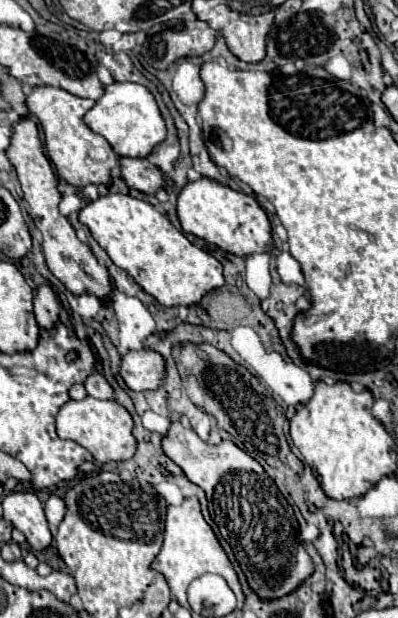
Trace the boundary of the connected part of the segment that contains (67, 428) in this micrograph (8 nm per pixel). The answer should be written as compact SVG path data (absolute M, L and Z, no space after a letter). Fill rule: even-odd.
M91 396L85 400L69 400L57 414L57 434L59 438L75 440L87 448L99 464L123 462L133 458L137 452L131 414L115 400L97 400Z

